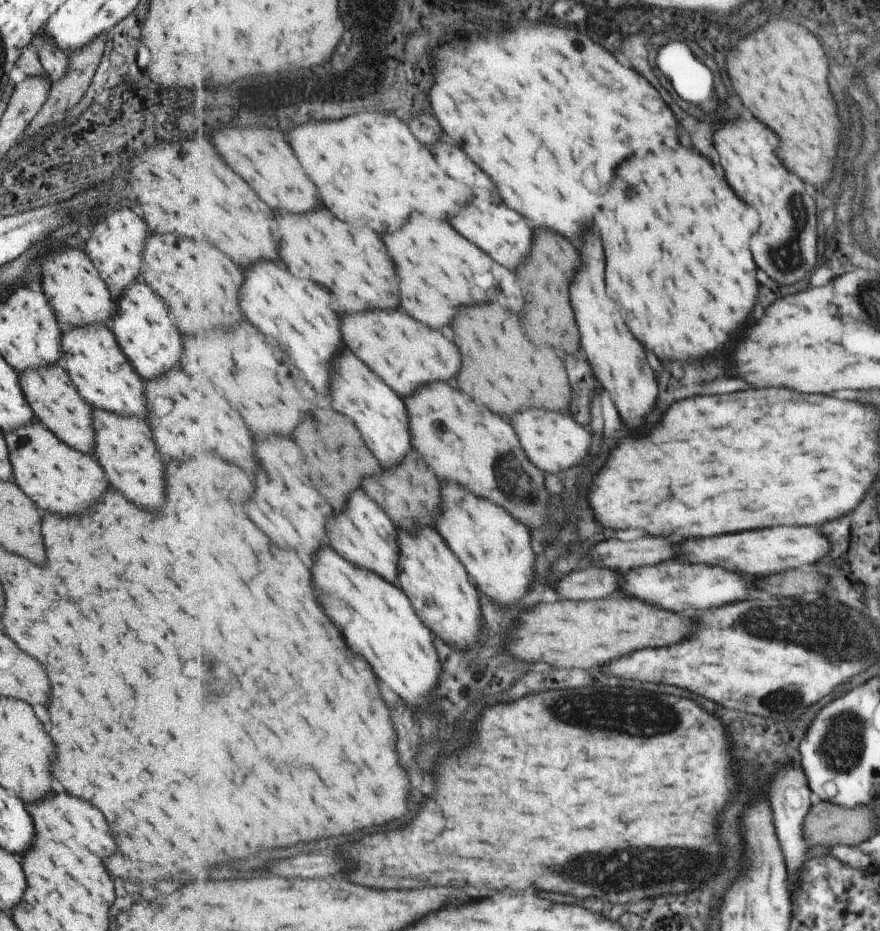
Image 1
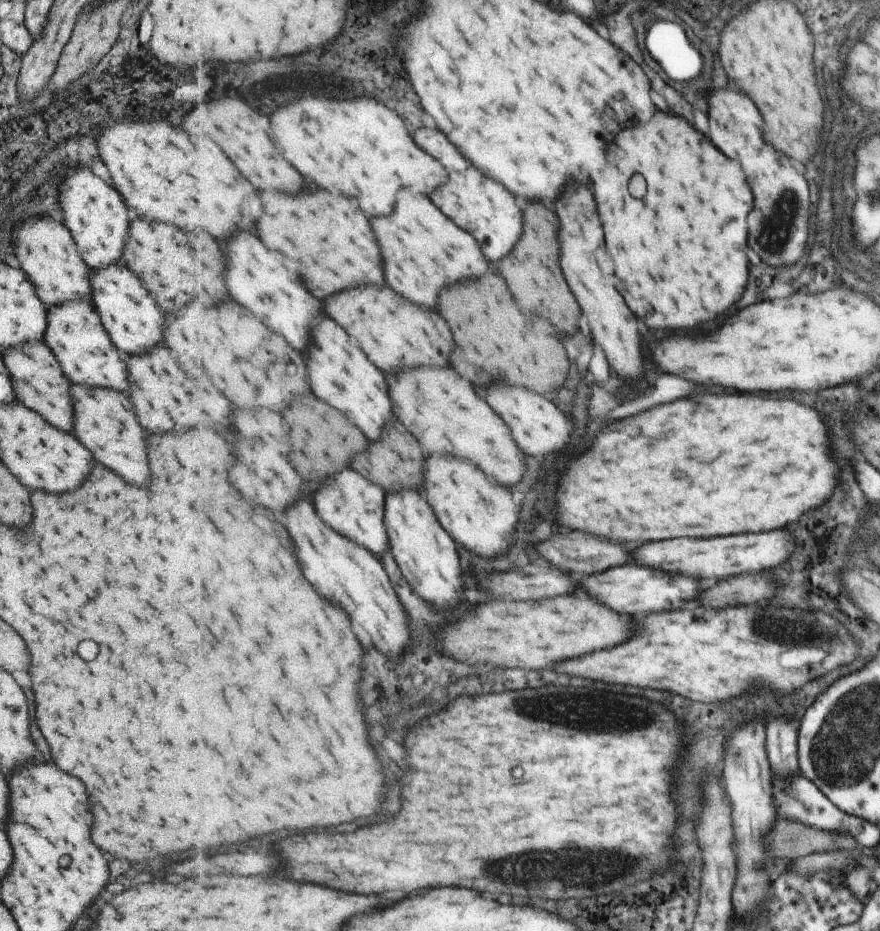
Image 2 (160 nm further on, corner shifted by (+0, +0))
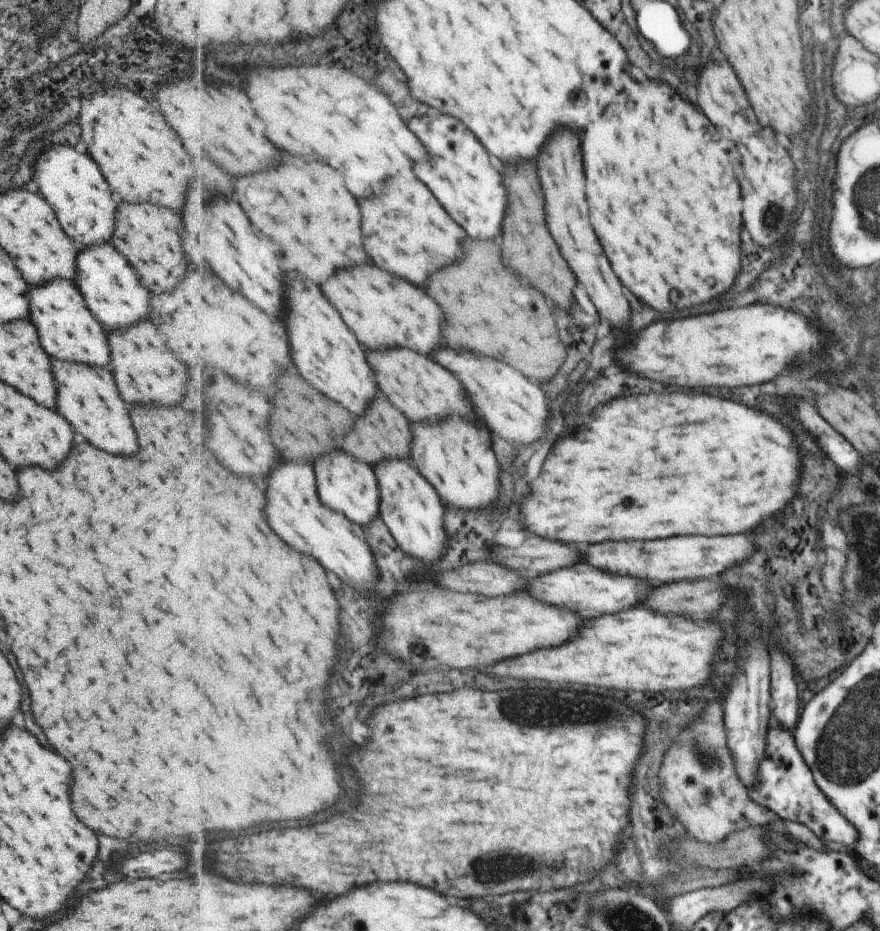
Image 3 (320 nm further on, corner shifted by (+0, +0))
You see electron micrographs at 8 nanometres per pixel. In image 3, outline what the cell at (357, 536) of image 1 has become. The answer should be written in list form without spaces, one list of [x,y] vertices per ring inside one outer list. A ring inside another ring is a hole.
[[[335,450],[327,456],[321,456],[315,464],[317,470],[318,491],[324,505],[334,511],[344,512],[360,529],[373,523],[381,514],[381,484],[374,467],[367,461],[356,459],[347,451]]]

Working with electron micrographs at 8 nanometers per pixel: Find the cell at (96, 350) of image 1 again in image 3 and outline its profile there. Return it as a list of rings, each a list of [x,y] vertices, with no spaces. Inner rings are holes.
[[[55,278],[29,286],[27,300],[28,320],[36,330],[41,348],[50,358],[91,366],[103,367],[109,364],[105,330],[89,312],[73,282]]]

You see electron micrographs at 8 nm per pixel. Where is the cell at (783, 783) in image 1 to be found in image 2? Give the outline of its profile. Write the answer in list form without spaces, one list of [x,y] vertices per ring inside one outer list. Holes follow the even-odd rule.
[[[771,716],[771,722],[767,724],[767,734],[769,734],[767,750],[773,764],[773,772],[783,777],[799,773],[800,727],[797,728],[793,720],[787,716]]]

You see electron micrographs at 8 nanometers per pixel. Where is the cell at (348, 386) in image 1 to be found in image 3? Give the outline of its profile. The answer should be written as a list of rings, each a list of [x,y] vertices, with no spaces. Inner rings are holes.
[[[299,272],[289,274],[287,306],[285,322],[291,336],[291,352],[295,354],[295,364],[303,378],[331,400],[362,415],[377,396],[377,382],[357,336],[349,330],[337,308],[325,298],[321,288]]]

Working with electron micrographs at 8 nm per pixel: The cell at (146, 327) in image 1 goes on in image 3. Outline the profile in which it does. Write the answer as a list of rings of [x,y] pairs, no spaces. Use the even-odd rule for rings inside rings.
[[[107,242],[76,249],[74,261],[76,288],[89,312],[103,328],[125,328],[135,320],[147,318],[147,290],[139,284],[135,272],[127,266],[127,262]]]

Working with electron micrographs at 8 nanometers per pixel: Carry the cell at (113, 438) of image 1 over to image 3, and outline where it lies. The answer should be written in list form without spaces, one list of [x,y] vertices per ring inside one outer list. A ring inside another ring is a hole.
[[[50,359],[52,379],[56,388],[55,406],[57,412],[81,434],[89,444],[111,454],[135,454],[135,432],[125,408],[113,384],[113,376],[105,368],[69,363],[61,359]]]

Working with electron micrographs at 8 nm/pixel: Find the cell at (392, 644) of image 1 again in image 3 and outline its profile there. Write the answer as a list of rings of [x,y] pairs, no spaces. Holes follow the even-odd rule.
[[[303,460],[283,462],[271,472],[267,486],[267,520],[271,520],[271,528],[275,528],[283,540],[303,554],[315,556],[325,568],[335,570],[341,580],[357,590],[365,592],[377,584],[377,560],[373,558],[370,544],[344,512],[334,511],[322,503],[311,464]]]

